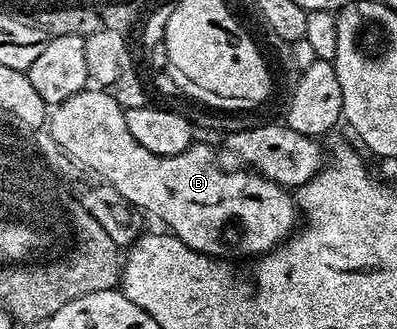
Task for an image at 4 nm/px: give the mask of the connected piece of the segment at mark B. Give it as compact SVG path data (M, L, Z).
M106 90L90 91L80 91L61 101L57 105L59 108L55 112L53 109L49 117L48 131L74 161L114 186L135 209L147 208L156 219L163 220L170 227L167 229L189 248L211 258L257 258L273 252L279 244L290 239L299 223L300 209L295 197L281 184L242 166L221 168L217 154L201 142L191 144L188 150L175 156L152 154L152 150L144 150L144 146L132 138L125 111L115 102L113 95Z

